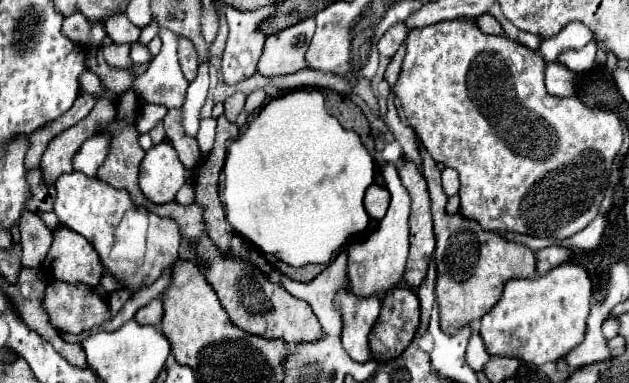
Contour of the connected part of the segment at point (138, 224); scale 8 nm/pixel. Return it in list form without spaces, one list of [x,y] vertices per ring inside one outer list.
[[[81,172],[61,176],[55,182],[55,188],[55,214],[59,222],[85,236],[97,250],[105,270],[113,274],[131,294],[151,286],[165,270],[169,270],[179,260],[181,238],[175,220],[157,218],[157,226],[153,226],[153,214],[133,204],[127,190],[113,188],[99,178],[89,178]]]

